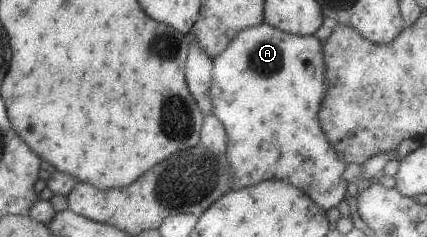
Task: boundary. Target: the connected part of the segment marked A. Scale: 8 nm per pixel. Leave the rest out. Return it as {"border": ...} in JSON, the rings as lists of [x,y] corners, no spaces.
{"border":[[[264,22],[240,30],[226,50],[213,59],[213,82],[210,86],[213,115],[222,122],[228,134],[226,159],[232,172],[233,189],[245,188],[262,180],[292,182],[323,210],[337,207],[346,200],[347,182],[343,172],[347,166],[330,146],[318,122],[318,110],[326,96],[323,42],[314,35],[297,36]]]}

